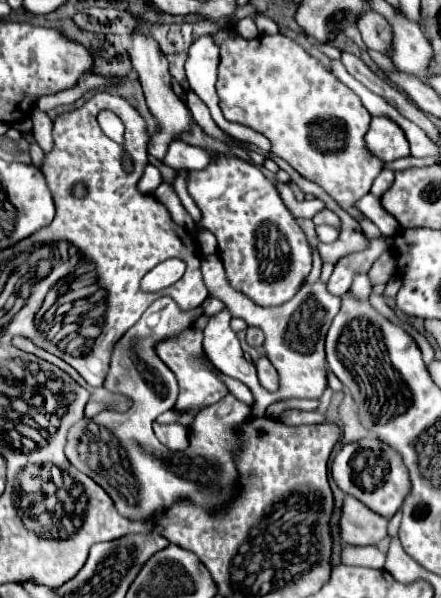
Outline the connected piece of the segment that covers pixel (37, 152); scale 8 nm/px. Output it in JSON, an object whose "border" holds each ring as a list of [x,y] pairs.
{"border":[[[28,132],[28,134],[22,134],[26,140],[28,140],[28,144],[30,144],[30,156],[32,156],[32,162],[34,162],[34,166],[38,166],[40,168],[40,164],[42,164],[42,156],[44,156],[44,152],[42,152],[42,148],[36,144],[36,140],[32,138],[32,134]]]}

